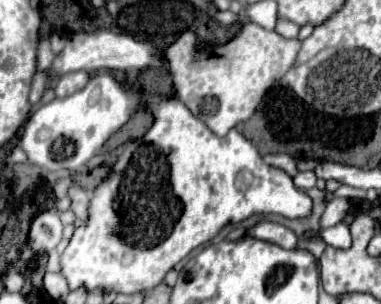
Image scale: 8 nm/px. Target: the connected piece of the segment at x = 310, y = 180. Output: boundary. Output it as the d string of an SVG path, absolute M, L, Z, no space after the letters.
M306 171L306 173L294 175L292 181L294 181L294 185L296 185L298 189L312 189L312 187L316 185L316 175L314 175L312 171Z

